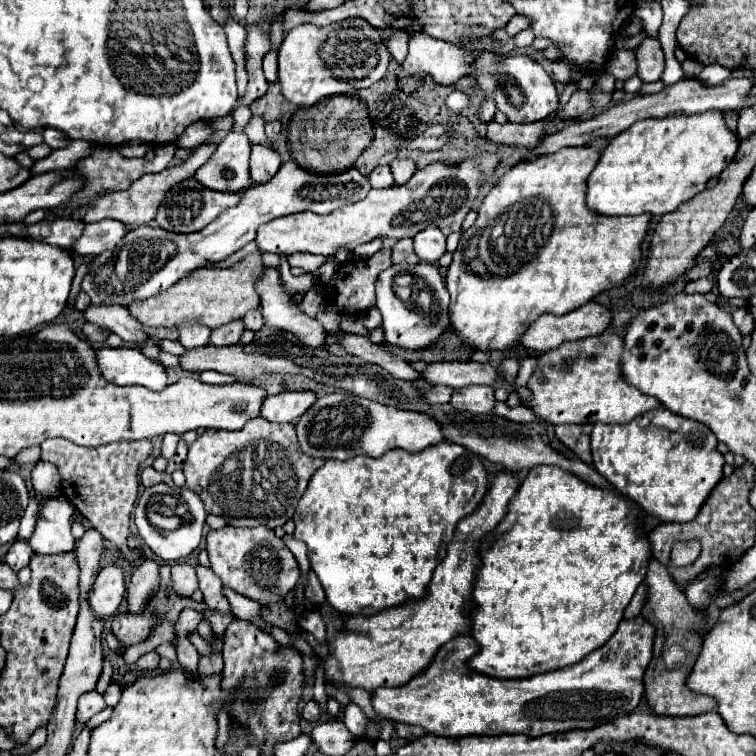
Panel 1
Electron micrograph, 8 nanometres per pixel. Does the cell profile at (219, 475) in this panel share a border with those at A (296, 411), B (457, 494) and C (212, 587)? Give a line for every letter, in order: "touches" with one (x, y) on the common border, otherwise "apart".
A: touches (275, 422)
B: touches (306, 489)
C: apart

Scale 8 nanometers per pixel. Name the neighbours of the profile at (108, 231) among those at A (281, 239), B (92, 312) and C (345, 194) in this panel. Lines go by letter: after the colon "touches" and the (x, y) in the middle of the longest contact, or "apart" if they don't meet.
A: apart
B: apart
C: touches (113, 246)

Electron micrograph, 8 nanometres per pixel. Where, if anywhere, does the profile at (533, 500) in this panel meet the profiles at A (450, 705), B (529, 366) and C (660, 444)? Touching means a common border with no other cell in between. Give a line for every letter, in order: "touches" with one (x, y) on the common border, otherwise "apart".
A: touches (533, 674)
B: apart
C: touches (633, 501)

